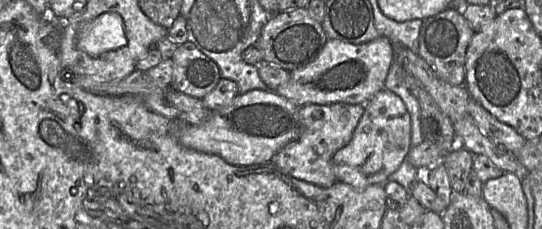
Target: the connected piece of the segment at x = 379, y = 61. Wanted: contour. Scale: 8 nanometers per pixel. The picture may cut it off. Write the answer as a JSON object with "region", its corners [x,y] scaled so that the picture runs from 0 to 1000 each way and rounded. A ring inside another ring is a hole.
{"region":[[[716,162],[649,192],[605,170],[592,227],[557,297],[537,314],[535,349],[509,406],[557,467],[566,454],[675,454],[701,393],[727,266],[727,192]]]}

